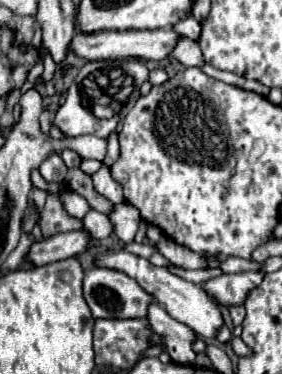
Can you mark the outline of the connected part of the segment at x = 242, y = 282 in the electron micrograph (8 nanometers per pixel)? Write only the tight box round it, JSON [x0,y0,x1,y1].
[201,272,265,306]

